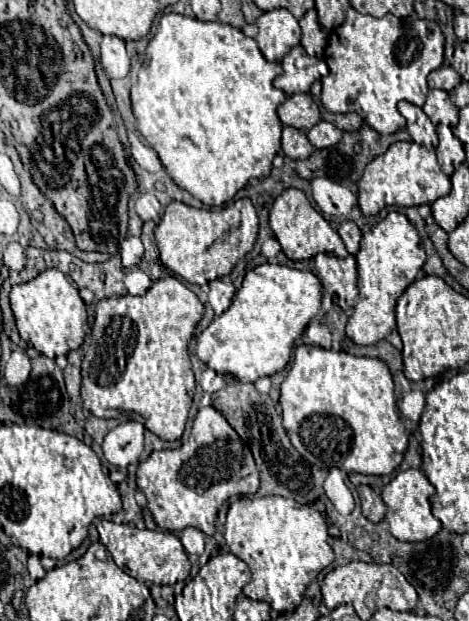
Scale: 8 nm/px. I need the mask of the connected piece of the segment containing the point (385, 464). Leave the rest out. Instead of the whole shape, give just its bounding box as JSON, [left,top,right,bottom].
[279,343,407,475]

